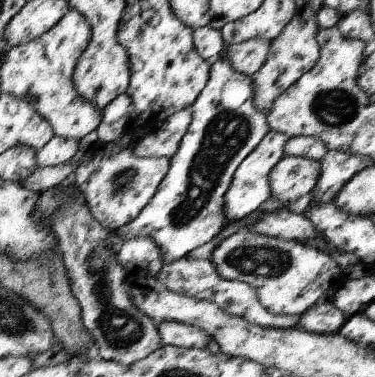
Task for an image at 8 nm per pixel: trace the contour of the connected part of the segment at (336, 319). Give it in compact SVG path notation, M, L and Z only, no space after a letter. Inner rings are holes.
M316 303L301 314L298 327L320 335L336 334L346 323L347 317L330 303Z

